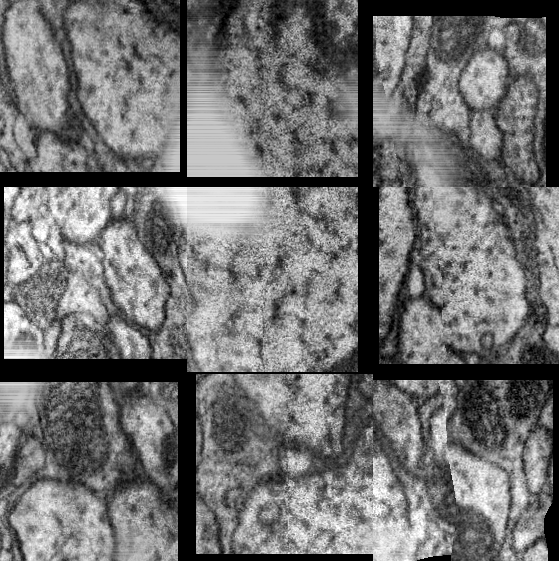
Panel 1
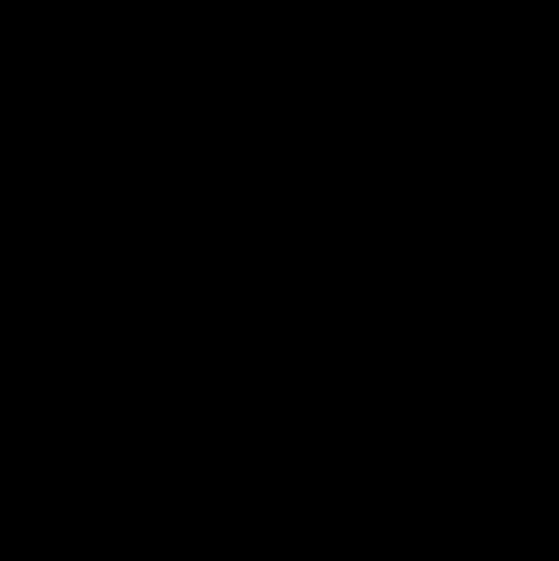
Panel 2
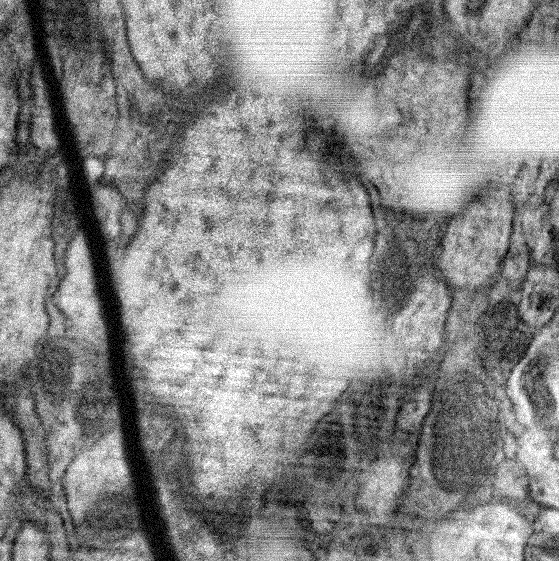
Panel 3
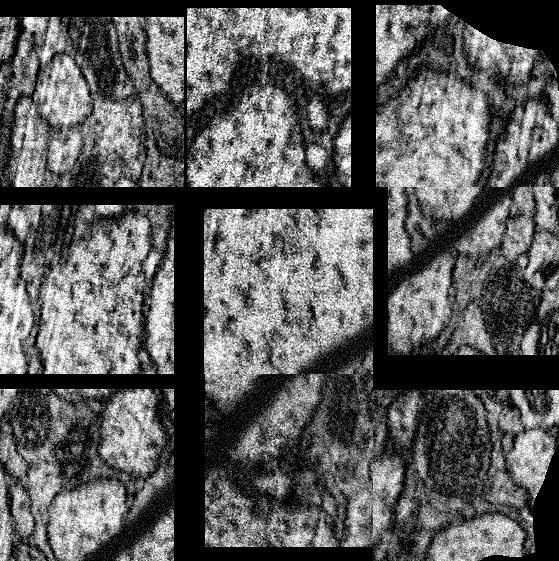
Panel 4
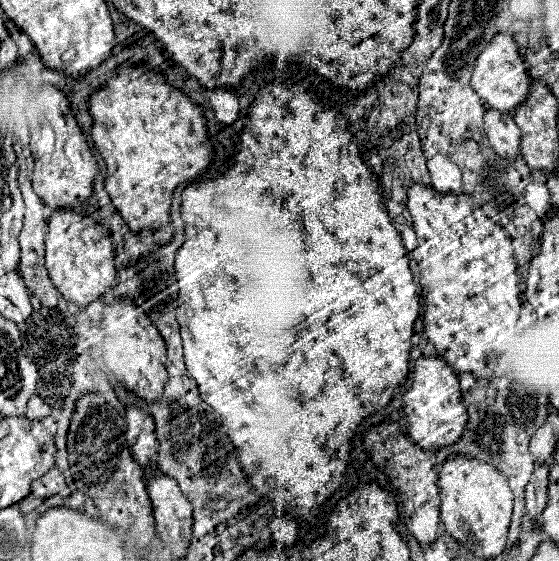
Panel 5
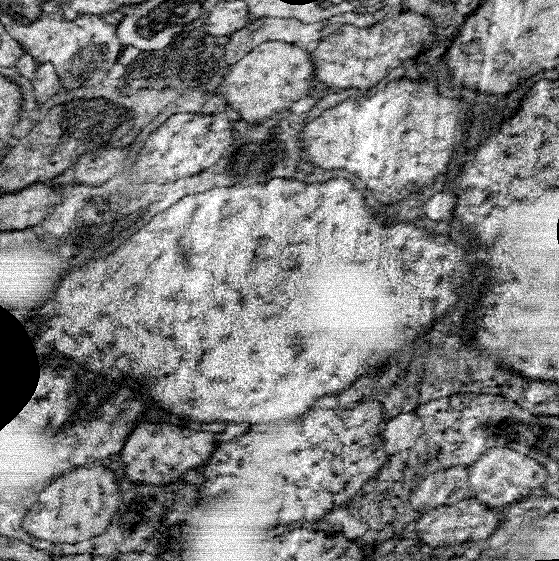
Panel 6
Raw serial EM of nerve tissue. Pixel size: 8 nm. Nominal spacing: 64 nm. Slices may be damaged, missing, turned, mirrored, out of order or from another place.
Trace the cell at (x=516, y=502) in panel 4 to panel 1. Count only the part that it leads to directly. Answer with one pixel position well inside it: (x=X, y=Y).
(x=31, y=458)

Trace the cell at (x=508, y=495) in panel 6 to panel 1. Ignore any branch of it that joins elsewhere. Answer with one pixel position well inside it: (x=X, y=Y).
(x=484, y=79)

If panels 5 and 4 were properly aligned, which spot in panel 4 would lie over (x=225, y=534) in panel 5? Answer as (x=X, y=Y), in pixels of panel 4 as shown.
(x=334, y=500)

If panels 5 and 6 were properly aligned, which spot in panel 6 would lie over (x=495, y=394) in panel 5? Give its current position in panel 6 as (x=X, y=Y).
(x=192, y=509)

